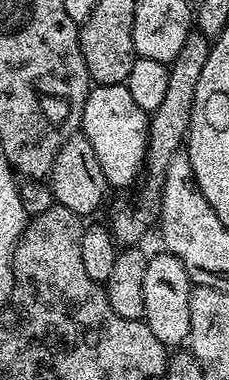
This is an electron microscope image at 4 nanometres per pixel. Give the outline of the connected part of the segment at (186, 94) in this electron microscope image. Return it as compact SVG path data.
M197 28L191 29L188 40L180 47L176 60L169 63L168 89L160 108L149 115L146 131L146 164L144 177L138 190L138 207L135 210L118 210L108 221L108 229L114 236L115 243L126 248L134 248L150 229L155 229L162 213L162 185L168 172L168 160L172 160L175 151L181 149L187 141L190 129L190 117L196 100L196 84L200 84L200 72L204 72L204 64L208 64L208 56L212 42Z

